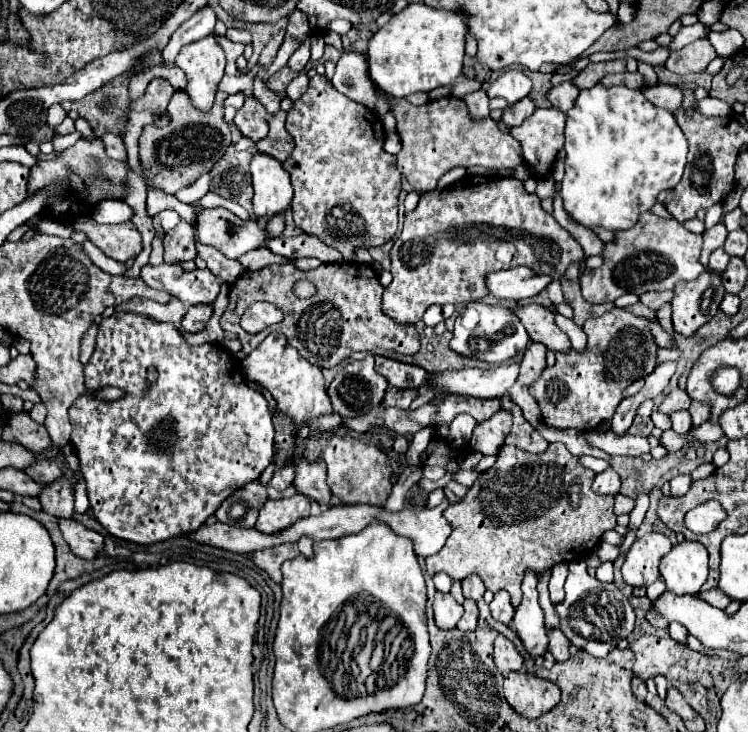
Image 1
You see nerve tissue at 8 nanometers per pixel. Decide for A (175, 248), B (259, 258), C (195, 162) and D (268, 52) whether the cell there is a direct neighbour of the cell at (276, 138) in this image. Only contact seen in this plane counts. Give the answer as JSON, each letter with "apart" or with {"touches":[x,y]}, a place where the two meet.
{"A":"apart","B":"apart","C":"apart","D":"apart"}

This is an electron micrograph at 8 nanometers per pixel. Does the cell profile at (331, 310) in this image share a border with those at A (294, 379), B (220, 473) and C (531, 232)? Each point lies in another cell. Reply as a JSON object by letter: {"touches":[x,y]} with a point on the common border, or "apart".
{"A":{"touches":[287,344]},"B":{"touches":[235,359]},"C":{"touches":[389,316]}}

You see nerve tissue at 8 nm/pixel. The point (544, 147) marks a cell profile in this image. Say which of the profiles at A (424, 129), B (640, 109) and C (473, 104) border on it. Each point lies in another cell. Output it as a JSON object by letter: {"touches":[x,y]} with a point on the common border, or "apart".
{"A":{"touches":[516,143]},"B":{"touches":[564,130]},"C":"apart"}

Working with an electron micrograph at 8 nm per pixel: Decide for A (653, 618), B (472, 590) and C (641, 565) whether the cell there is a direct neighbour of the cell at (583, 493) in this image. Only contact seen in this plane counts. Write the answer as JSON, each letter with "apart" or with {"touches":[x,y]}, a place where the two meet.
{"A":"apart","B":{"touches":[479,576]},"C":"apart"}

